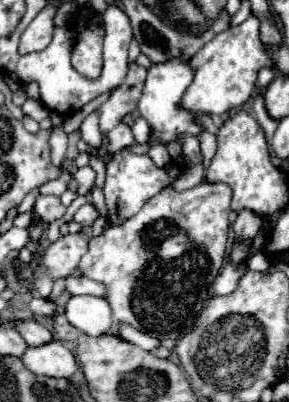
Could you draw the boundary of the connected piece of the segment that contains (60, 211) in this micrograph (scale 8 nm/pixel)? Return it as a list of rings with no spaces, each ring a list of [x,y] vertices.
[[[49,196],[49,200],[41,200],[35,206],[35,214],[45,222],[55,222],[65,214],[65,206],[57,196]]]

